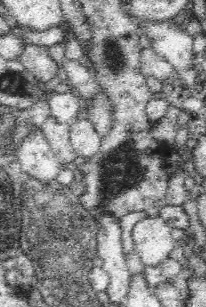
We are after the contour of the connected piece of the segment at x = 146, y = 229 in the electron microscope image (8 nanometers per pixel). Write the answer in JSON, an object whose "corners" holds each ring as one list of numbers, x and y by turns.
{"corners":[[147,217,139,220,132,229,134,252,144,266,159,266,175,248,172,226,163,218]]}

